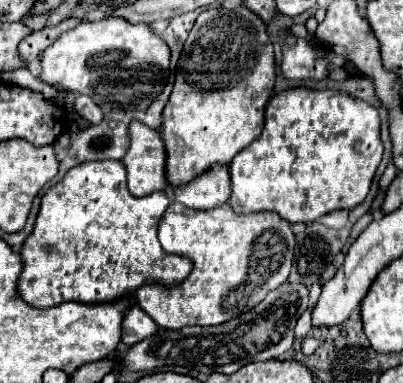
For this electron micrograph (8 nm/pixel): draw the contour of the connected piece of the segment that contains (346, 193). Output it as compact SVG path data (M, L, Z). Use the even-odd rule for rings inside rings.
M284 90L272 96L266 104L262 134L230 164L230 206L236 214L276 212L290 224L316 222L320 216L340 208L350 210L366 198L376 168L382 160L382 152L378 110L368 102L334 90Z

